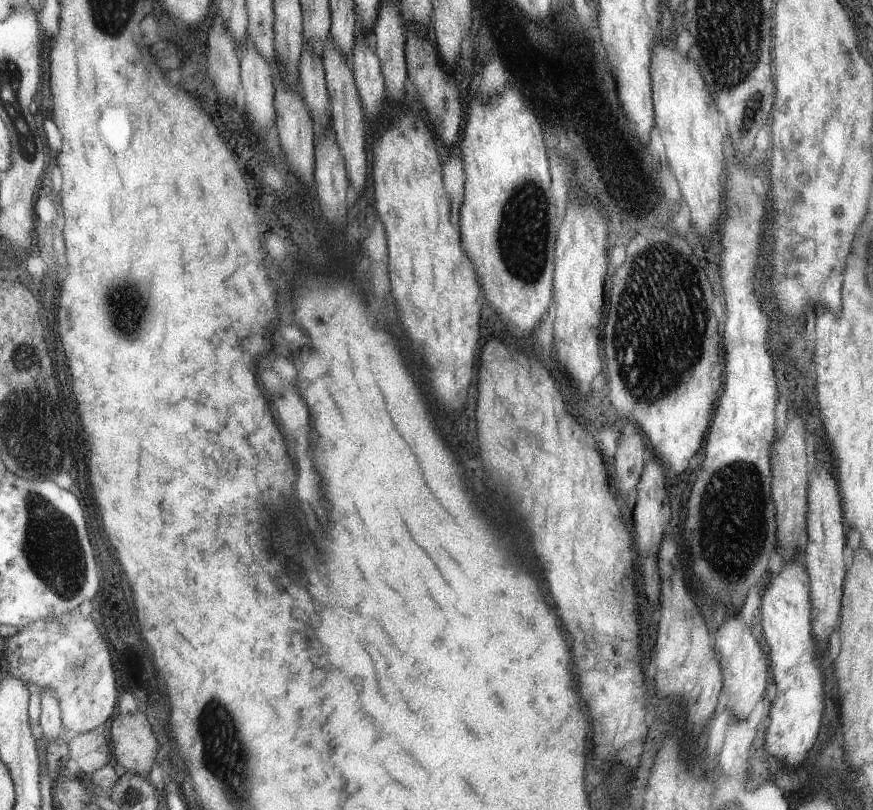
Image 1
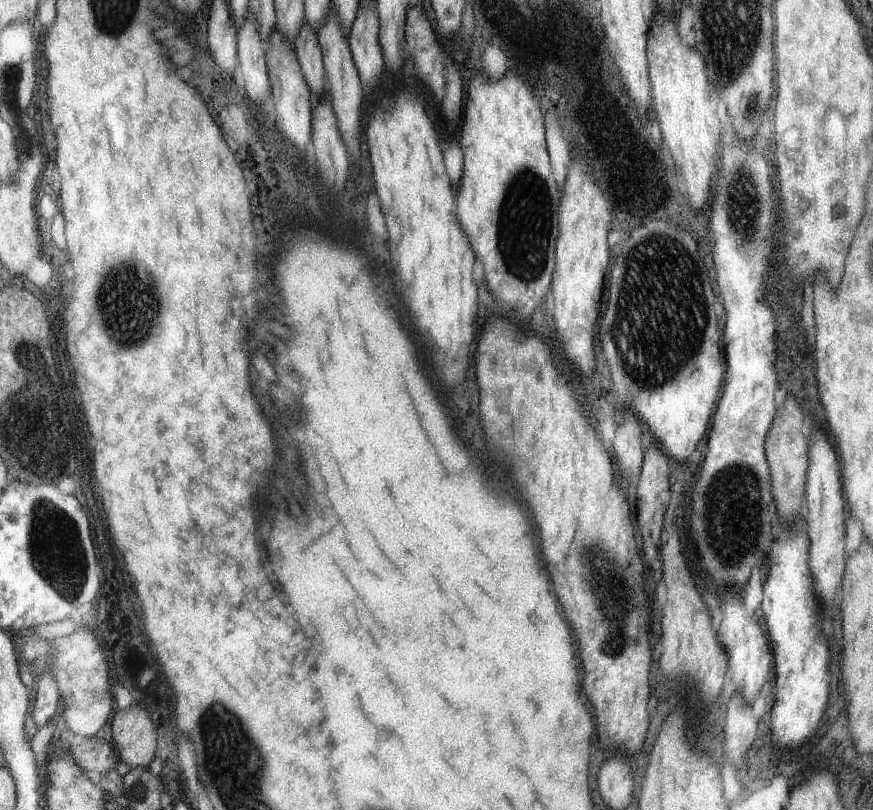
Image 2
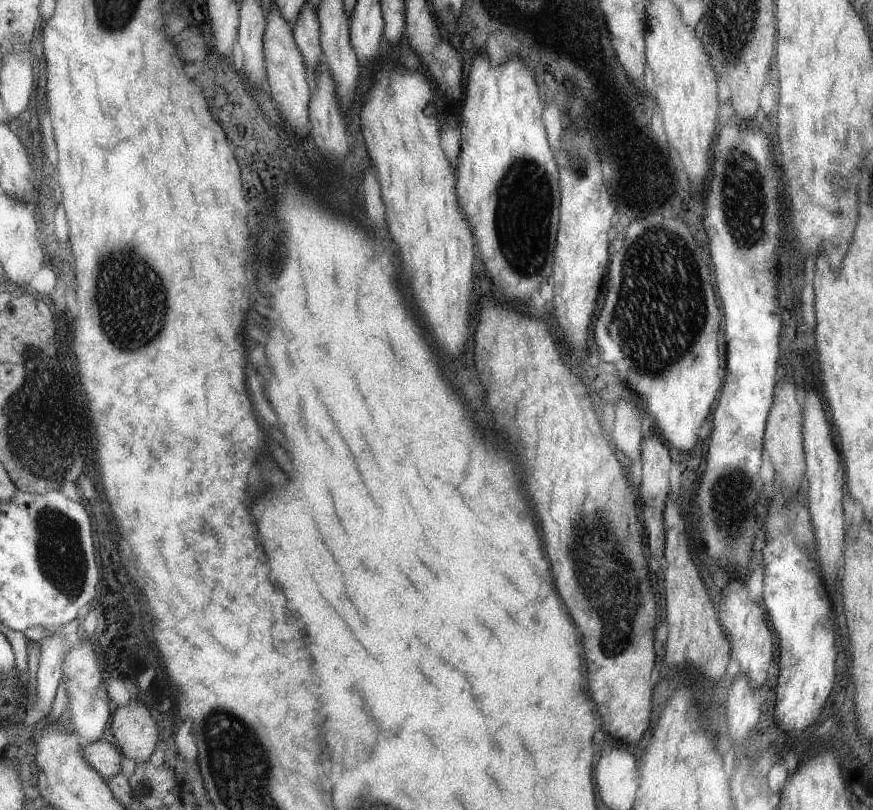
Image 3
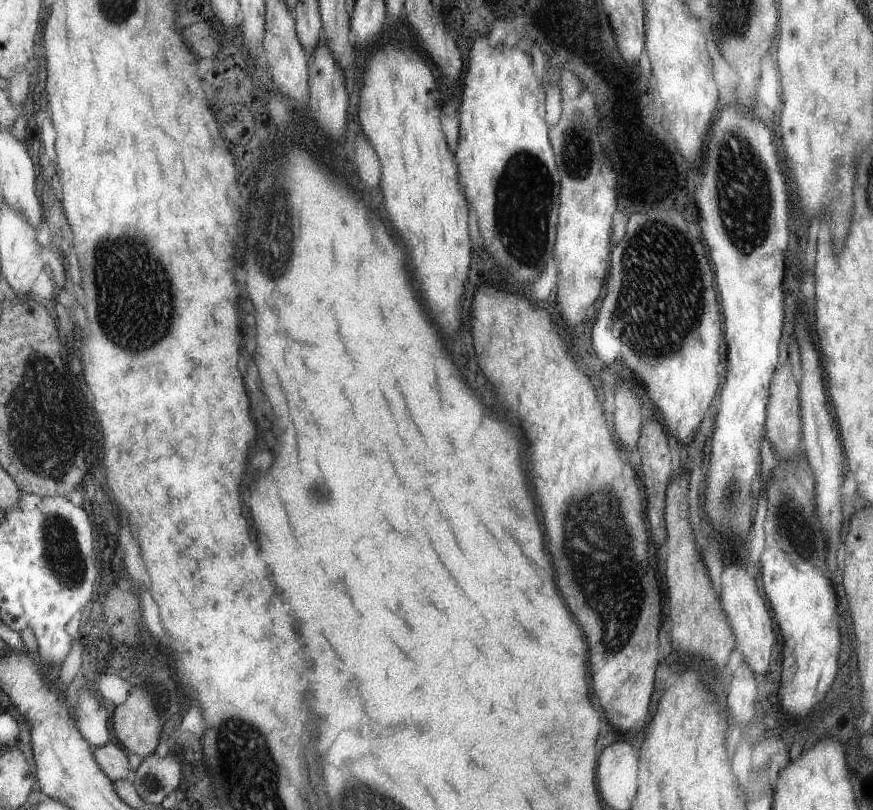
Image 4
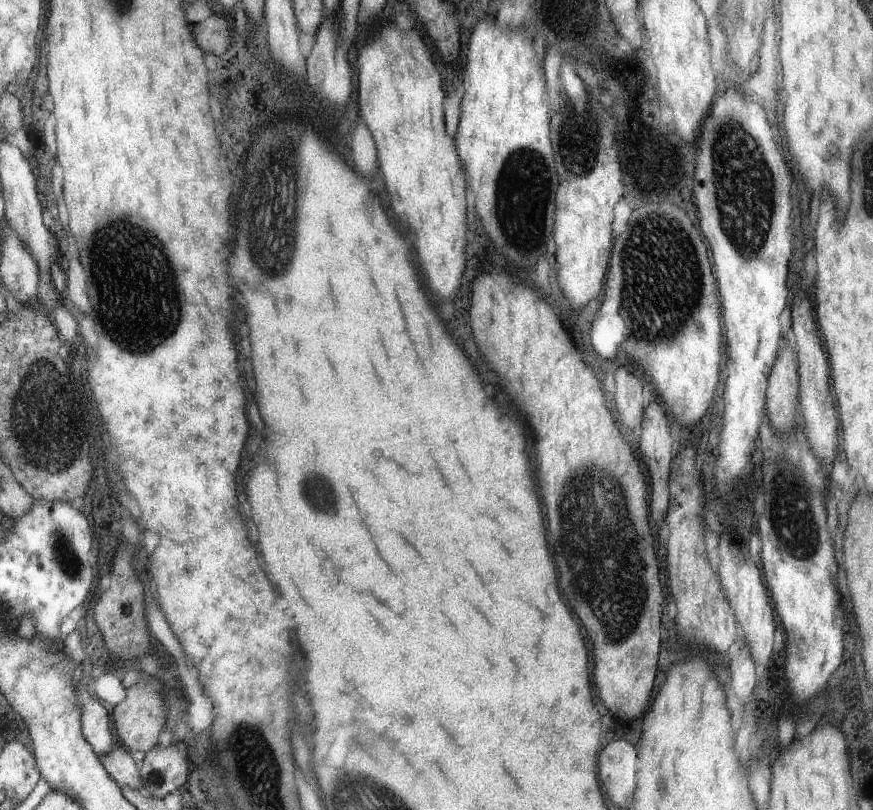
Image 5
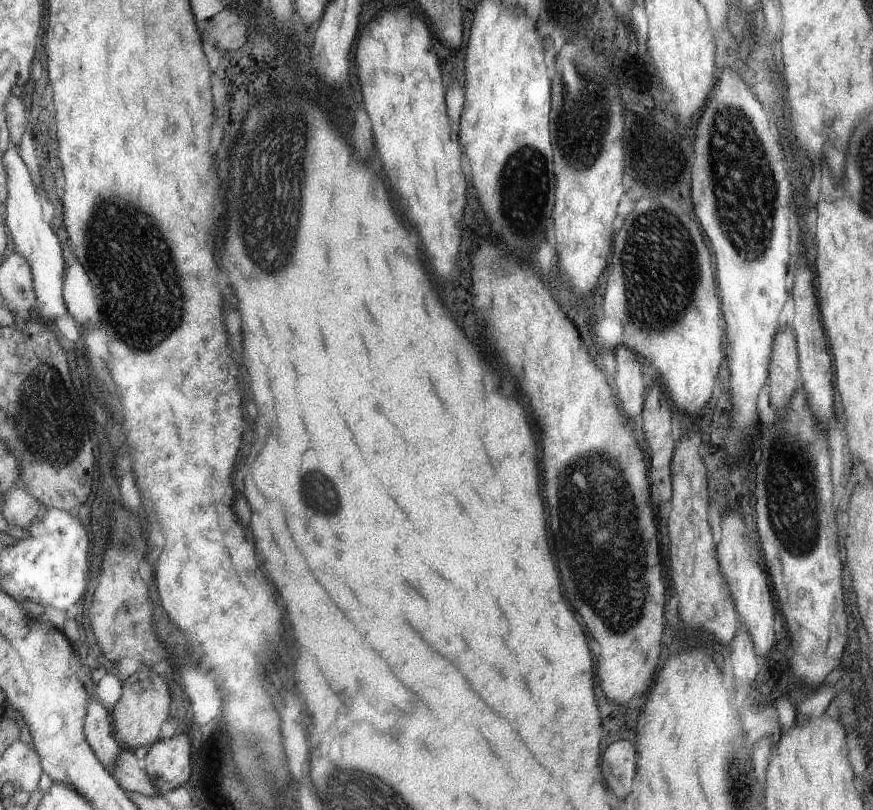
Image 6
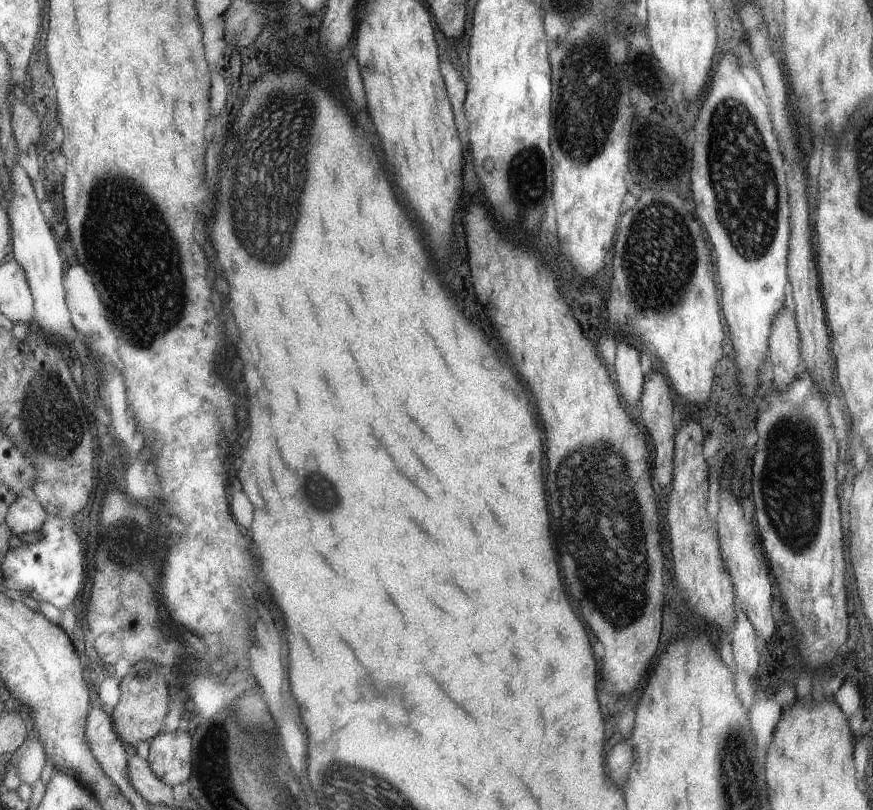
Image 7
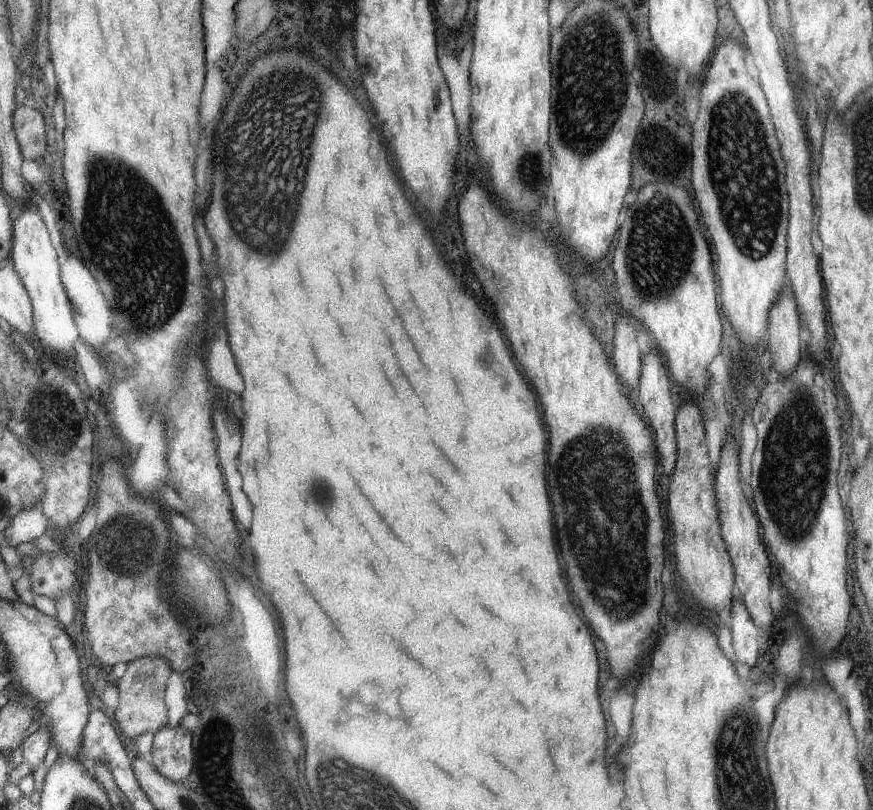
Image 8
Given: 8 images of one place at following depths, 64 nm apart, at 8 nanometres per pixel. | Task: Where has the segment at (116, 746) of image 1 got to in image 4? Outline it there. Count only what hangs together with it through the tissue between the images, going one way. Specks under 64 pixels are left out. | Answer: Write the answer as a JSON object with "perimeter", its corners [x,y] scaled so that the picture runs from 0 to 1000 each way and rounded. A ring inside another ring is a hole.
{"perimeter":[[[163,846],[150,849],[142,869],[129,884],[137,919],[148,931],[163,936],[174,931],[183,914],[183,886]]]}

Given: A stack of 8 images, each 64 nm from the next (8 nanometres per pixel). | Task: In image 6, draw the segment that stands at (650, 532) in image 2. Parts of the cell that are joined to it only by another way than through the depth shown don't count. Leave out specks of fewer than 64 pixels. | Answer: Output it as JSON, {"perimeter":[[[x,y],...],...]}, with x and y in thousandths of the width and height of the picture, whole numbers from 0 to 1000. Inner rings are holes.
{"perimeter":[[[756,474],[747,477],[742,490],[739,491],[737,511],[738,520],[737,531],[740,542],[740,557],[743,560],[746,578],[743,581],[745,596],[749,600],[751,610],[754,610],[754,622],[759,625],[769,617],[770,614],[770,590],[769,569],[771,568],[771,557],[773,556],[773,546],[770,540],[770,523],[767,521],[767,498],[765,498],[762,485],[757,481]]]}

